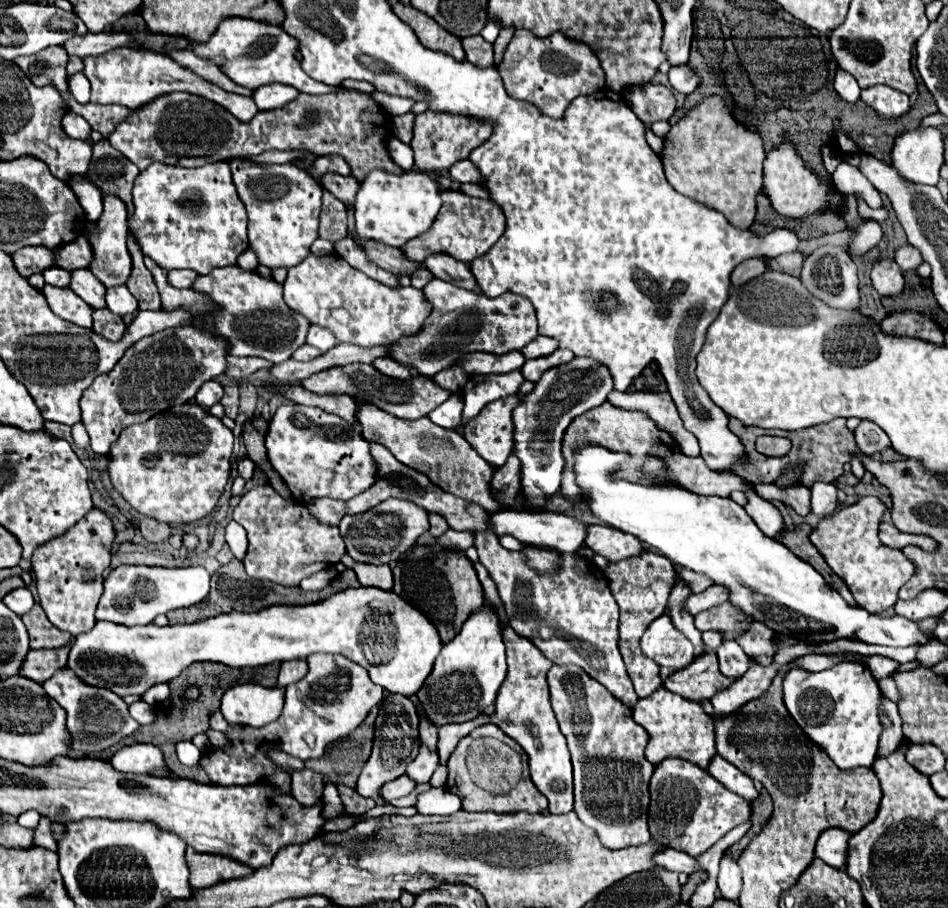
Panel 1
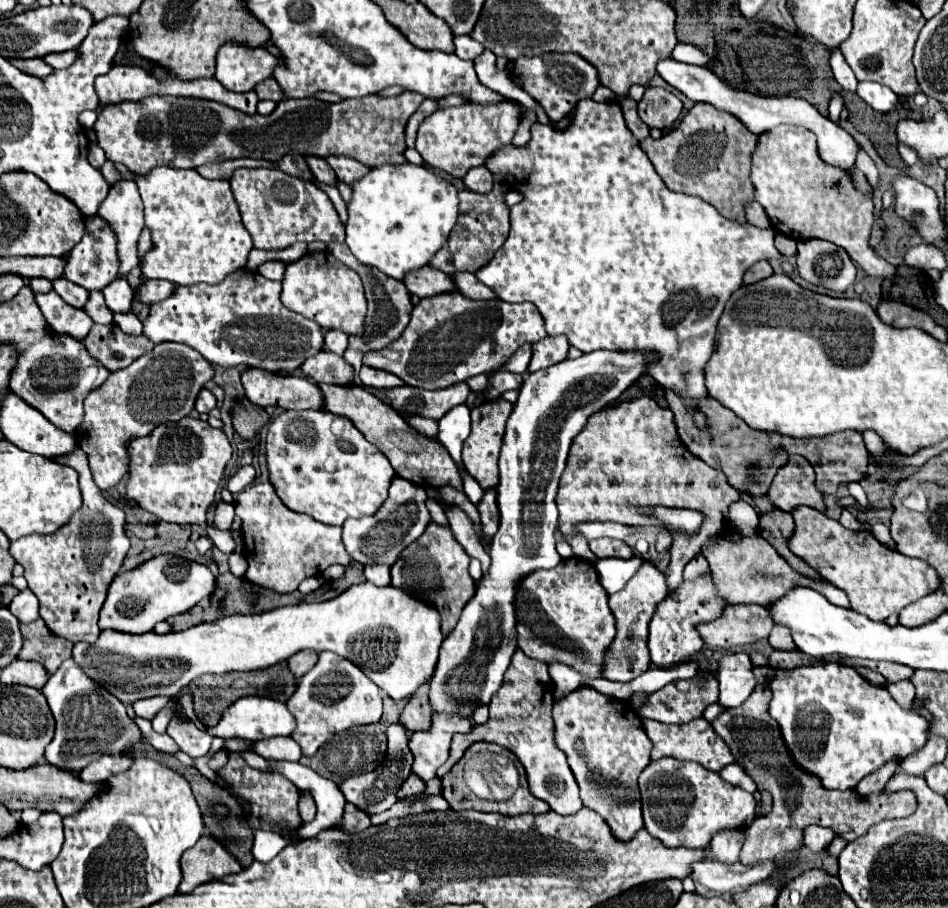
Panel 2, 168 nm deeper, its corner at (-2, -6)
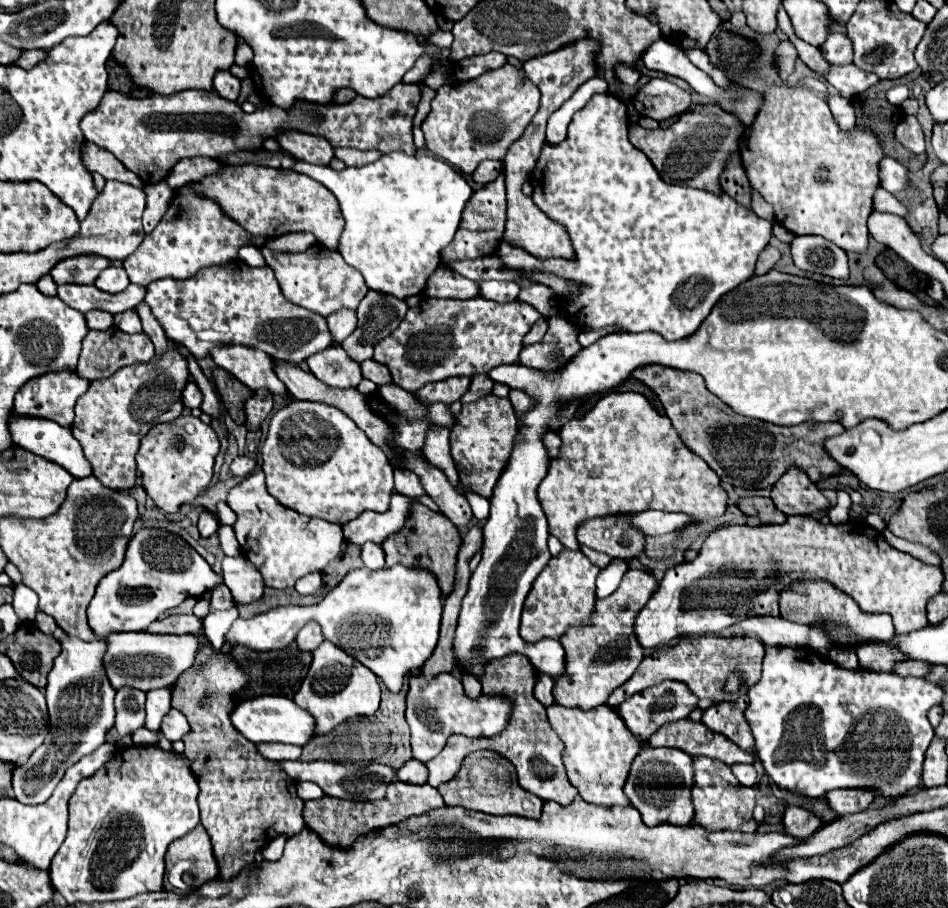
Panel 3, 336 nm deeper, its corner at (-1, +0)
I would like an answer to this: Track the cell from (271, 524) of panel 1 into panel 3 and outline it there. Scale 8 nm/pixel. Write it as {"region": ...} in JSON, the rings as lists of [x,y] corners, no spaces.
{"region":[[[254,472],[238,482],[230,492],[226,504],[236,512],[234,534],[240,542],[242,554],[260,570],[266,586],[270,588],[292,588],[298,578],[322,572],[322,568],[340,554],[344,542],[342,526],[326,522],[322,518],[302,516],[282,506],[274,496],[268,494],[264,472]]]}

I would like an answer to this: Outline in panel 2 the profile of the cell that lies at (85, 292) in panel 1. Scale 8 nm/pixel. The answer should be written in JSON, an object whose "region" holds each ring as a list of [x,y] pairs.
{"region":[[[95,290],[89,292],[89,300],[87,300],[87,306],[85,306],[85,312],[97,324],[111,324],[113,322],[113,314],[111,314],[111,310],[107,310],[105,298],[103,298],[103,294],[99,290],[97,292]]]}

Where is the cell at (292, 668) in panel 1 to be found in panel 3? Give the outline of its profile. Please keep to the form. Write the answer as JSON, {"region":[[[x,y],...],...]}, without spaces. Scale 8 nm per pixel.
{"region":[[[310,620],[310,624],[306,624],[306,626],[298,632],[298,636],[296,636],[298,648],[300,648],[300,650],[308,650],[308,652],[314,652],[314,650],[320,646],[322,640],[324,640],[322,630],[320,630],[318,622],[314,622],[314,620]]]}

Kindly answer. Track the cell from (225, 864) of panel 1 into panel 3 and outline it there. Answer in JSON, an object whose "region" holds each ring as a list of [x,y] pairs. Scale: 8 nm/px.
{"region":[[[202,824],[170,844],[170,848],[166,850],[166,866],[176,864],[178,860],[194,862],[200,870],[200,876],[204,876],[206,880],[214,880],[214,876],[218,876],[218,864],[212,854],[210,836]]]}

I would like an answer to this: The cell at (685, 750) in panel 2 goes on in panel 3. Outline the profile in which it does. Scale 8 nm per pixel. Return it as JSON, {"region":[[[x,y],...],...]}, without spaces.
{"region":[[[688,718],[664,724],[648,742],[650,746],[678,748],[690,756],[710,756],[722,760],[724,764],[754,764],[754,756],[738,748],[726,736],[708,730],[702,722],[692,722]]]}

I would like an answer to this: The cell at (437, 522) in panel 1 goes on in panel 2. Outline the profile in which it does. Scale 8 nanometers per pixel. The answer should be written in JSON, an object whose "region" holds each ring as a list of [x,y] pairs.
{"region":[[[427,500],[427,508],[431,512],[431,518],[435,524],[439,526],[447,526],[447,516],[445,516],[445,510],[435,502],[435,500]]]}

